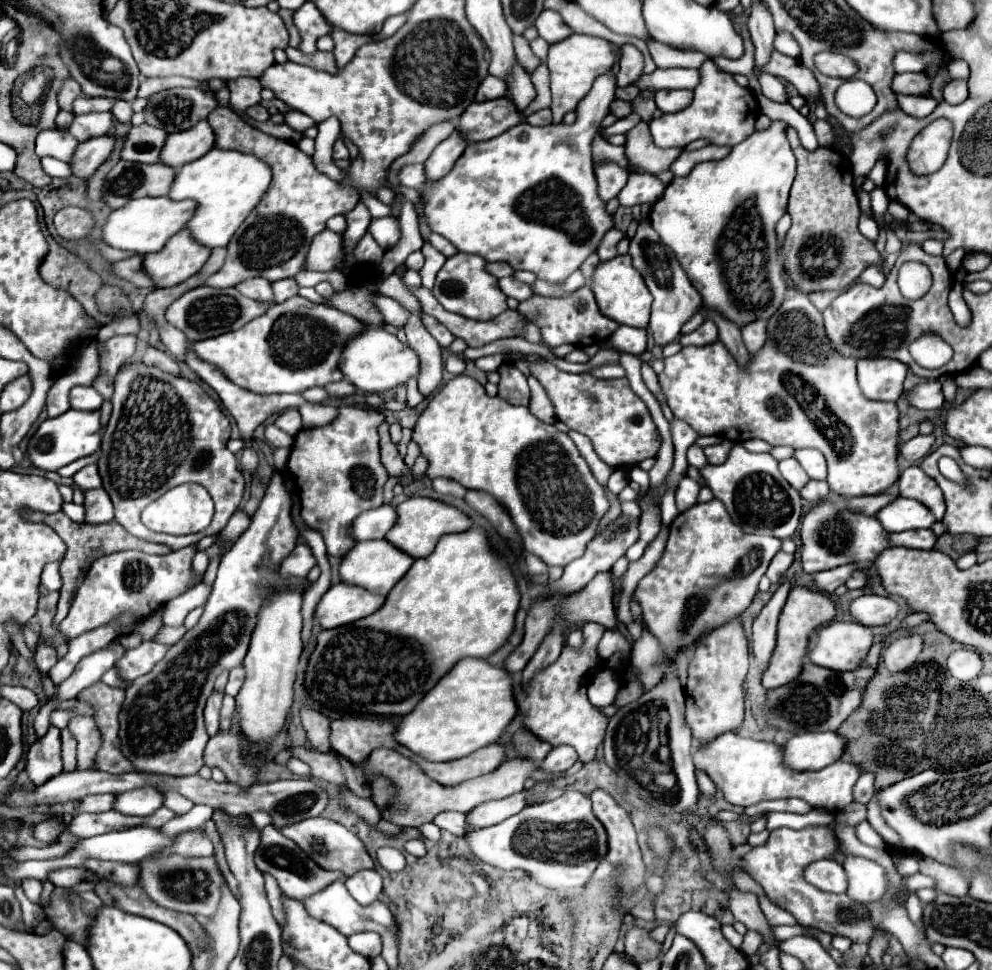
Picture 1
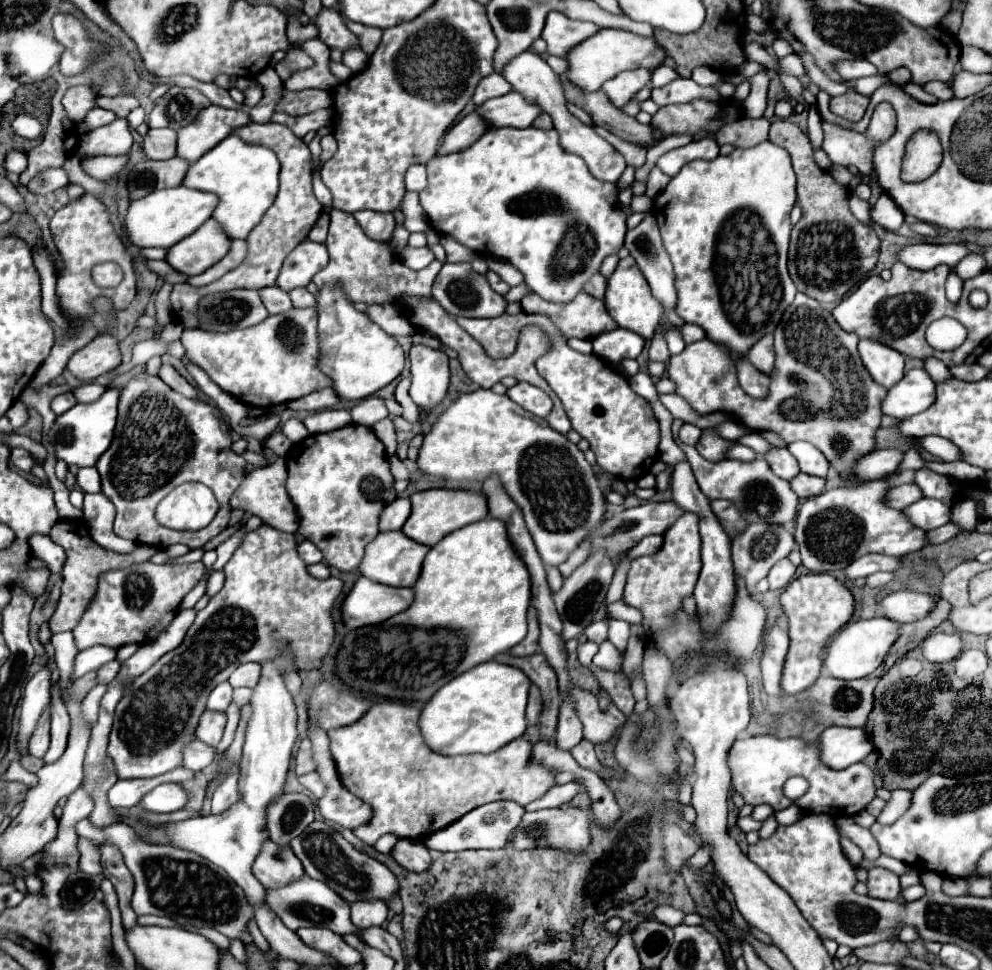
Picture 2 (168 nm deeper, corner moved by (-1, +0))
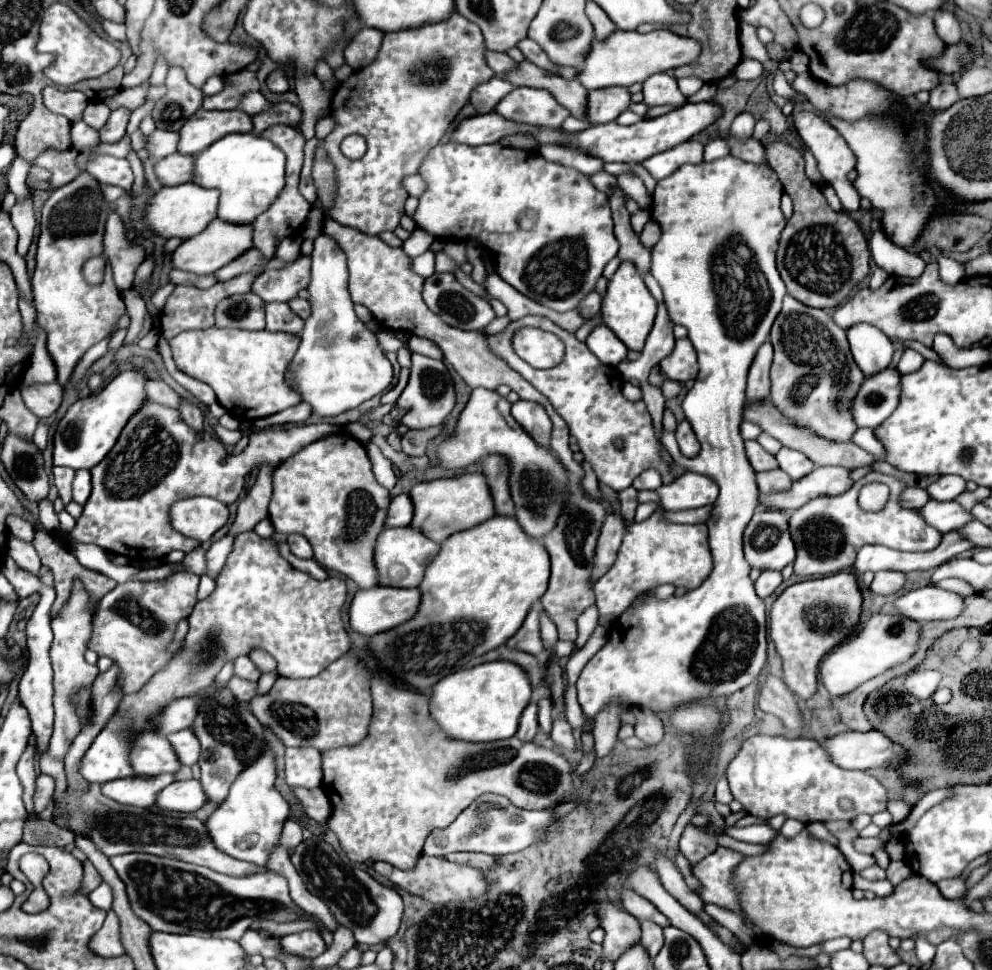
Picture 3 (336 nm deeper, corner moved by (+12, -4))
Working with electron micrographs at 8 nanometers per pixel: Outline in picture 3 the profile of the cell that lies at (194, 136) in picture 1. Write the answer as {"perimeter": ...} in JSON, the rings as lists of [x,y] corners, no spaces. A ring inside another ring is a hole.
{"perimeter":[[[198,110],[180,130],[178,152],[196,156],[228,132],[252,132],[252,116],[242,110],[208,112]]]}

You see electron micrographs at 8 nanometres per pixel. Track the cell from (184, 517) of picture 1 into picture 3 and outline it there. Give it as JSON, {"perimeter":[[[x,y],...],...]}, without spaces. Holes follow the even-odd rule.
{"perimeter":[[[196,496],[176,502],[170,510],[170,516],[172,526],[178,532],[182,532],[186,538],[204,544],[212,538],[216,530],[220,530],[229,521],[230,511],[226,504],[214,498]]]}

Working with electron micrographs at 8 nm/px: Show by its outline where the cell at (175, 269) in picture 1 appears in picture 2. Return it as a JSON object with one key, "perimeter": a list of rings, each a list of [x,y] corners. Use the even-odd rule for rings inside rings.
{"perimeter":[[[209,218],[203,226],[199,226],[199,230],[195,230],[195,234],[179,240],[167,250],[167,264],[185,276],[205,272],[227,254],[231,244],[231,240],[219,228],[221,226]]]}

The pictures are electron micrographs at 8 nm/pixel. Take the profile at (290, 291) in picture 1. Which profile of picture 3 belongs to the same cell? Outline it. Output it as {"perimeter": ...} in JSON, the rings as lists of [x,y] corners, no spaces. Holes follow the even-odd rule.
{"perimeter":[[[294,298],[294,300],[288,302],[288,306],[290,306],[300,318],[304,318],[304,320],[310,316],[310,302],[304,300],[304,298]]]}

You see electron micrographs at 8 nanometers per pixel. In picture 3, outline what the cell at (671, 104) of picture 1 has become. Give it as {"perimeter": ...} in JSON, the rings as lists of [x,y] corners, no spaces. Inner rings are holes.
{"perimeter":[[[654,74],[642,82],[644,102],[648,106],[662,106],[662,104],[686,104],[686,98],[680,94],[676,86],[676,78],[670,74]]]}

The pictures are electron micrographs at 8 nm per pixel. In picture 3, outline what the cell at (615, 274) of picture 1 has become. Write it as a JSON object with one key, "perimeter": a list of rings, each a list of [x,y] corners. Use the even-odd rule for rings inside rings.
{"perimeter":[[[622,262],[620,268],[616,270],[616,274],[610,278],[606,296],[602,298],[604,324],[626,344],[628,350],[640,352],[644,348],[646,336],[652,330],[654,316],[656,316],[656,300],[648,292],[638,268],[632,262]]]}

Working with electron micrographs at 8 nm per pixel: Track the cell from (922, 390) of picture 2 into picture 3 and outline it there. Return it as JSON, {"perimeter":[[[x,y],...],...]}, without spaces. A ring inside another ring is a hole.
{"perimeter":[[[896,368],[880,370],[866,378],[854,398],[852,414],[858,428],[878,428],[900,402],[900,372]]]}

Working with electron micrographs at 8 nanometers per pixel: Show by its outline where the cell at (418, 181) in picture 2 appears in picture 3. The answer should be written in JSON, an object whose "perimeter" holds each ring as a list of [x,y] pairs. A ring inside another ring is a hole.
{"perimeter":[[[418,174],[404,178],[404,188],[408,190],[410,196],[420,196],[426,190],[426,182],[422,182],[422,178]]]}

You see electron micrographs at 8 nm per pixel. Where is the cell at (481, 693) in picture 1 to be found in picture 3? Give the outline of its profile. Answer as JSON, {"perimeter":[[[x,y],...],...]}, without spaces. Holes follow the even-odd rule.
{"perimeter":[[[496,660],[456,670],[434,686],[430,714],[450,738],[468,742],[494,742],[512,738],[518,718],[532,700],[532,686],[526,670],[514,662]]]}

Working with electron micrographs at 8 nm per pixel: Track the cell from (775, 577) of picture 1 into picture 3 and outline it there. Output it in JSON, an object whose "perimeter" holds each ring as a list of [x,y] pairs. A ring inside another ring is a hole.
{"perimeter":[[[764,570],[758,580],[756,580],[756,594],[760,598],[766,598],[770,594],[774,594],[774,590],[782,584],[782,574],[776,570]]]}

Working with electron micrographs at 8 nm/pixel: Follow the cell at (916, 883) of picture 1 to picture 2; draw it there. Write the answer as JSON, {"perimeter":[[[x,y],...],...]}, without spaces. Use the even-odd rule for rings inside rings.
{"perimeter":[[[945,878],[943,892],[951,894],[951,896],[963,896],[963,894],[967,894],[967,884],[963,878]]]}

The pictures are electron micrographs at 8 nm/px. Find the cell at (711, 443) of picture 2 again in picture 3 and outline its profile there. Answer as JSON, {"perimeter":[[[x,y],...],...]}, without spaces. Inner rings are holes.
{"perimeter":[[[682,420],[682,422],[678,424],[678,428],[676,428],[676,438],[678,438],[680,450],[682,450],[682,454],[684,454],[686,458],[698,456],[698,452],[700,452],[700,442],[696,440],[696,434],[694,434],[694,430],[692,430],[692,426],[690,426],[688,420]]]}

